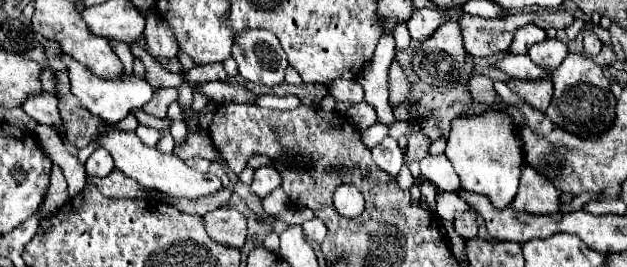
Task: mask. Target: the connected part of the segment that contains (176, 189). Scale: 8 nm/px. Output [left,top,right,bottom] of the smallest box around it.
[100,129,222,199]

